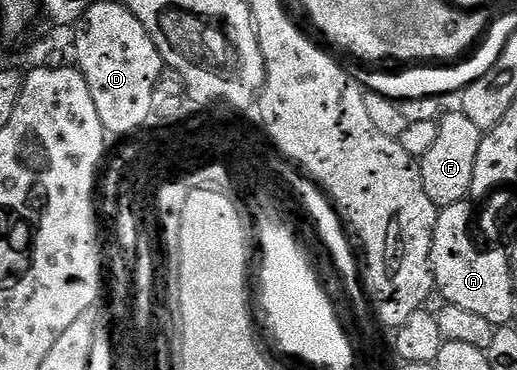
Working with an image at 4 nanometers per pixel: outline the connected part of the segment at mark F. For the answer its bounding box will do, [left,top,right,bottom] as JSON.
[419,110,485,210]

